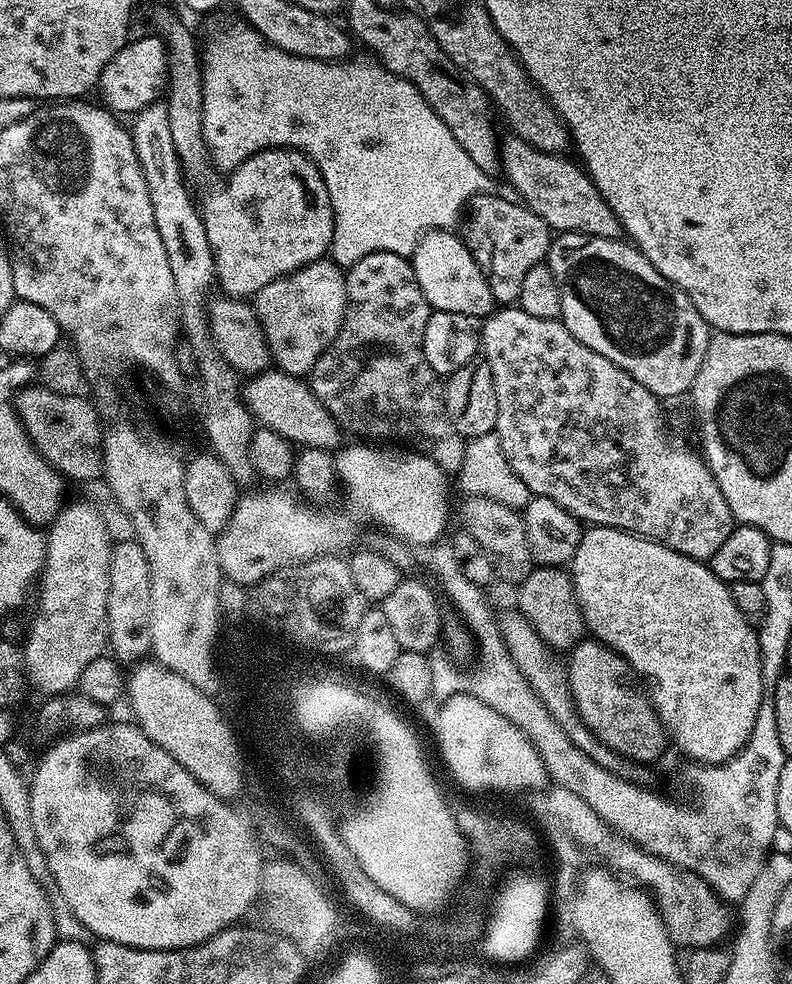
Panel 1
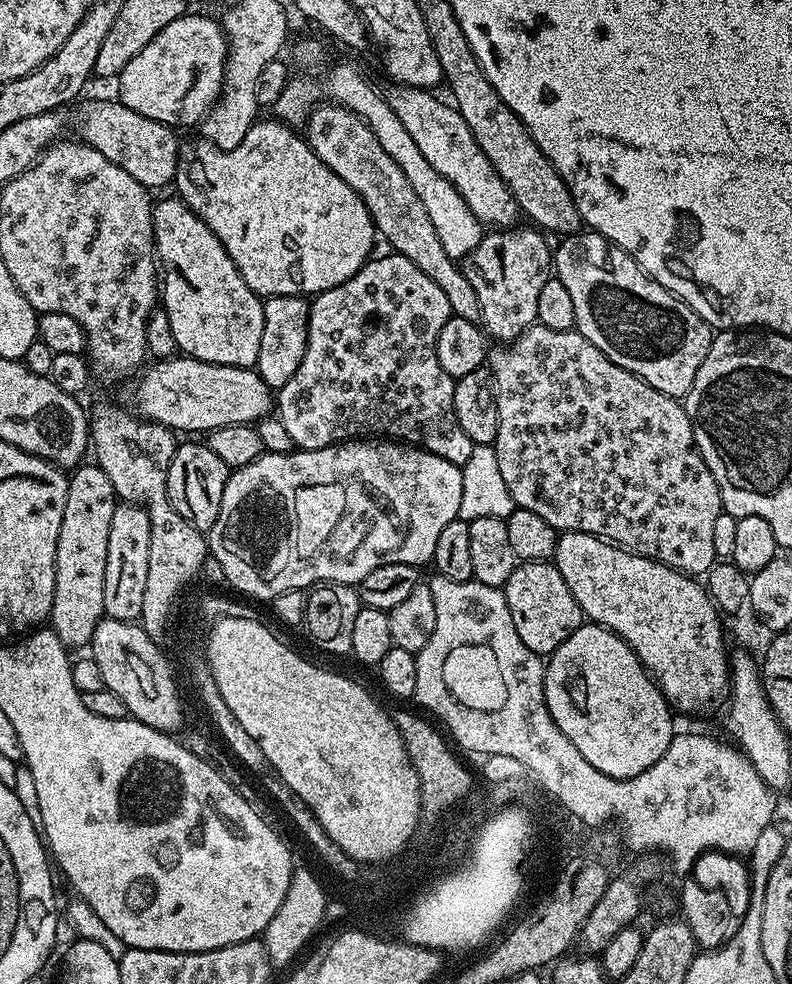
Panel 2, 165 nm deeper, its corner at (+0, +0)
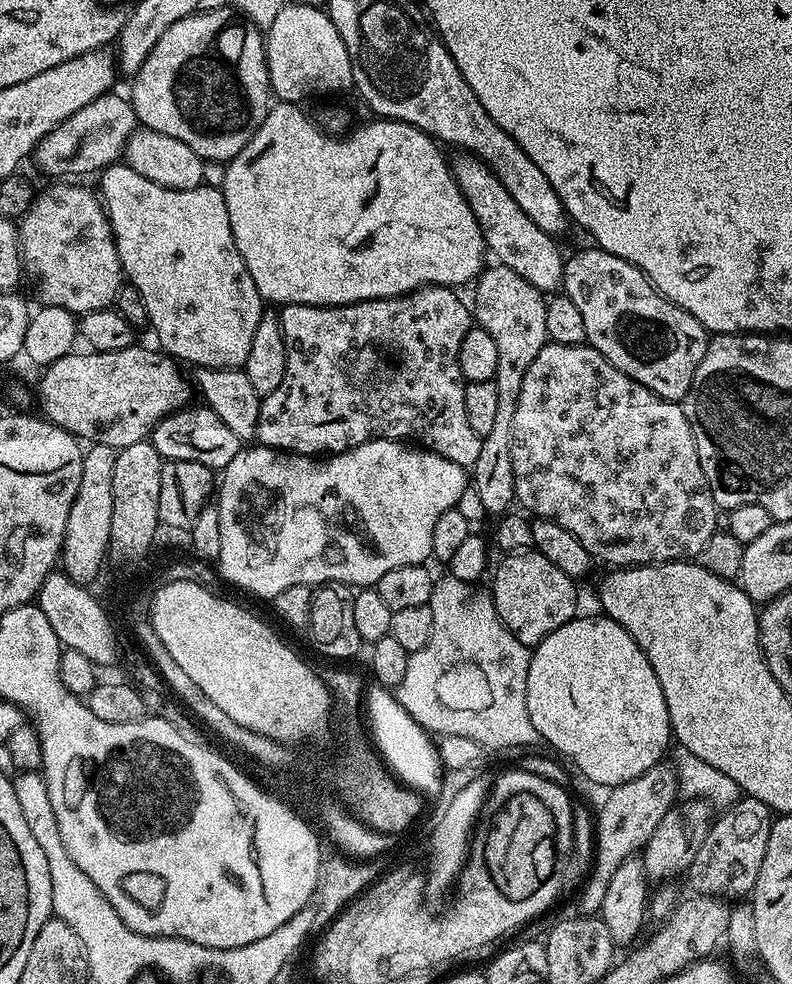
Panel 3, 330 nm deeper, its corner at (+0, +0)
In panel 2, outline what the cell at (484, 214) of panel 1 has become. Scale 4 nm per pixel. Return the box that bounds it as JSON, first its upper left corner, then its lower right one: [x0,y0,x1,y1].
[466,227,554,342]

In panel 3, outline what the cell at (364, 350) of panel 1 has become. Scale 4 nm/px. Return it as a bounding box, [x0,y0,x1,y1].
[256,286,482,470]

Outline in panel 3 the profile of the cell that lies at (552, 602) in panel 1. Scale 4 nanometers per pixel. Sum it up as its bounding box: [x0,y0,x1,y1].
[490,550,577,646]

